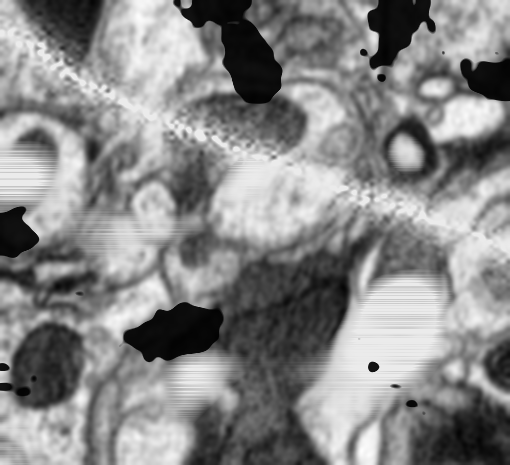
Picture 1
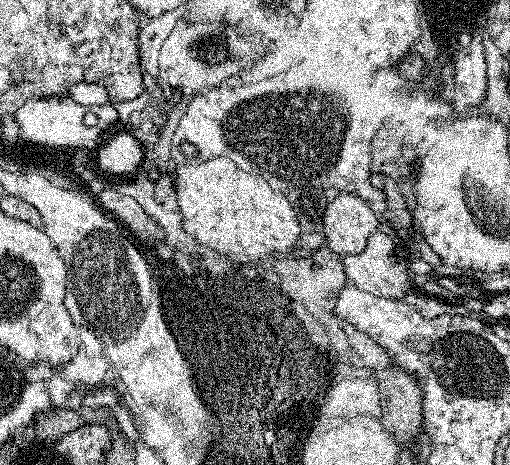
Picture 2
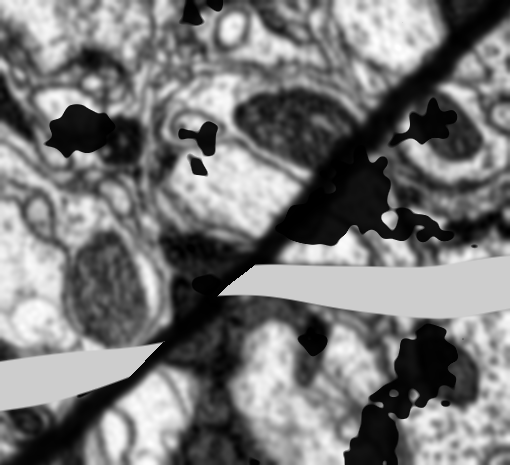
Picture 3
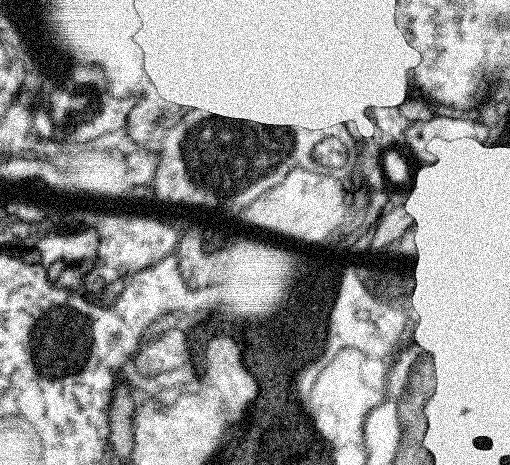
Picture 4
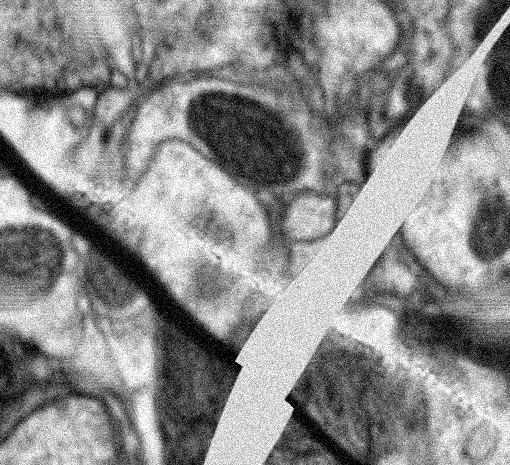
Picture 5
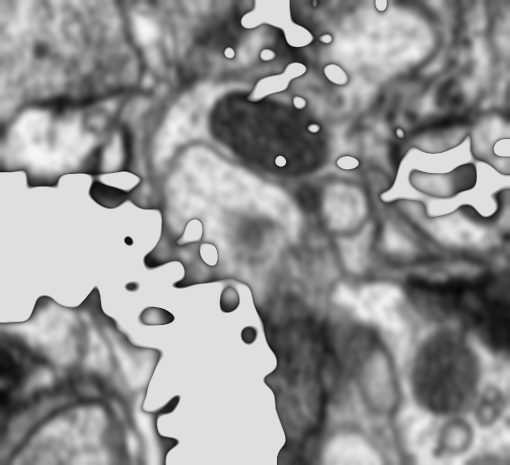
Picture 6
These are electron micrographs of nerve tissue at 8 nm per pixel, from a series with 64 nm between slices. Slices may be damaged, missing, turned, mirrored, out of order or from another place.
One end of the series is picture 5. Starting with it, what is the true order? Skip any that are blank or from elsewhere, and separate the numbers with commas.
5, 6, 2, 1, 4, 3

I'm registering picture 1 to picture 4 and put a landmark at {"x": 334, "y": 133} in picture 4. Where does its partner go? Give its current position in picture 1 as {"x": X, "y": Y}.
{"x": 346, "y": 120}

